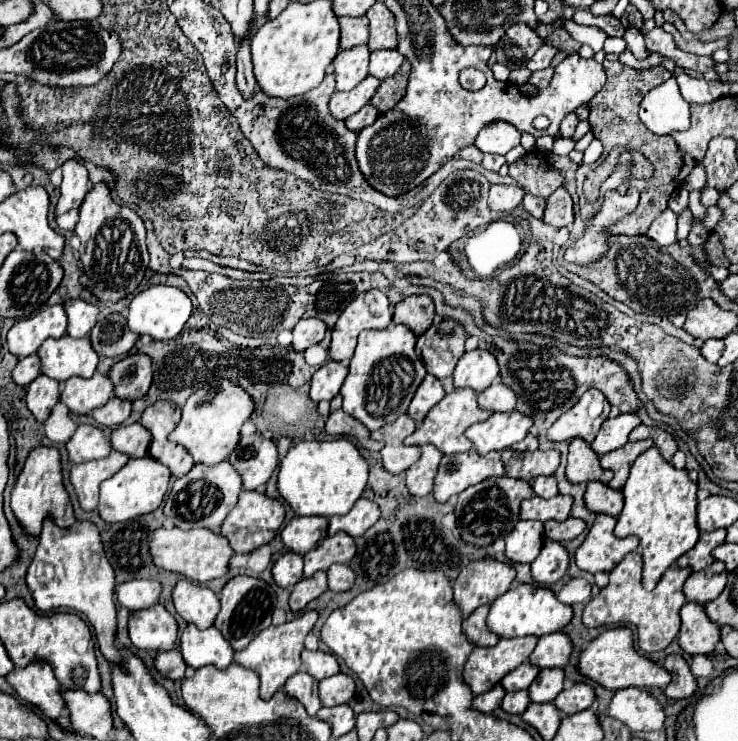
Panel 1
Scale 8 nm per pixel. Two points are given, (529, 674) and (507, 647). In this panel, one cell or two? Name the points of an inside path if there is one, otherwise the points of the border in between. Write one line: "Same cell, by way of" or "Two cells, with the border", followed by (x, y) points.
Two cells, with the border (500, 683), (504, 676), (518, 668), (520, 664), (528, 661)

